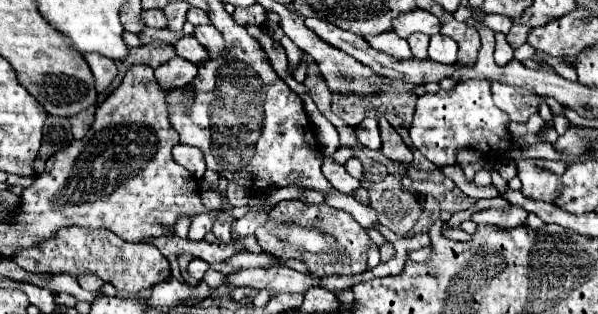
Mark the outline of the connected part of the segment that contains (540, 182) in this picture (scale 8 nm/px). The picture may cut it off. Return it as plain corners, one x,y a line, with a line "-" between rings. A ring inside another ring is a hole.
515,159
517,165
517,177
521,179
523,187
521,193
527,199
537,199
537,201
545,201
545,203
555,203
557,197
563,191
563,183
561,183
561,175
547,171
543,167
537,165
539,159

